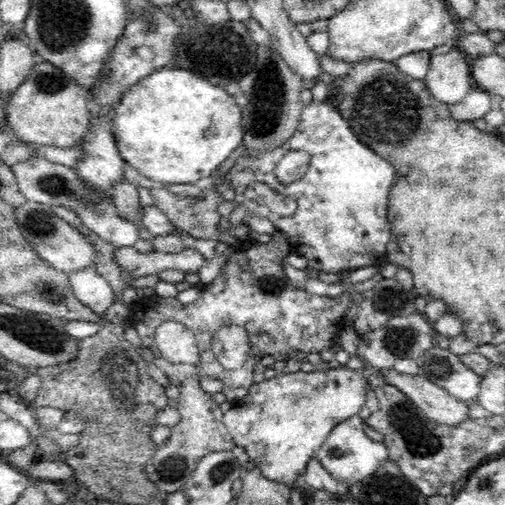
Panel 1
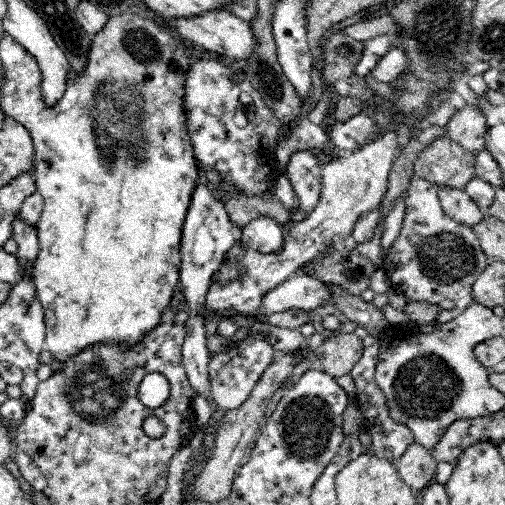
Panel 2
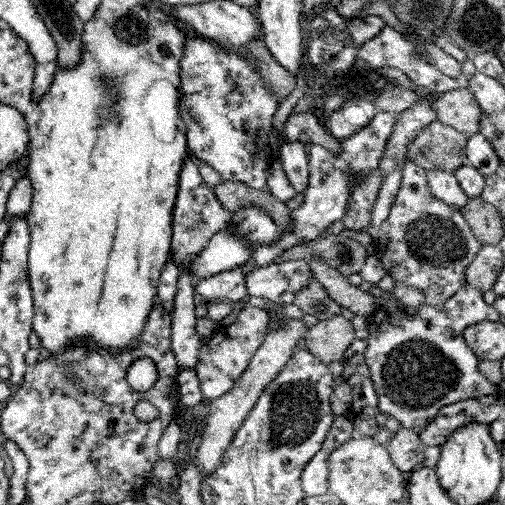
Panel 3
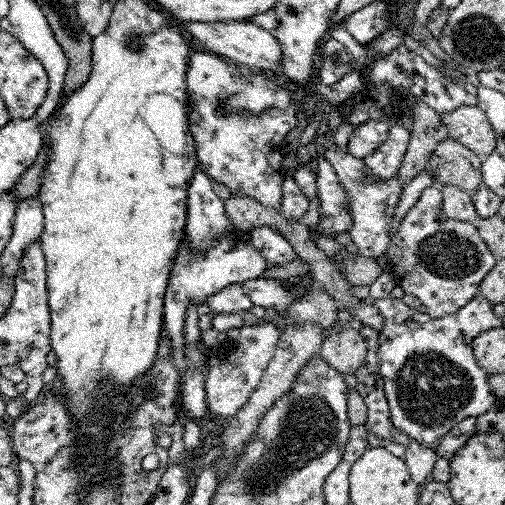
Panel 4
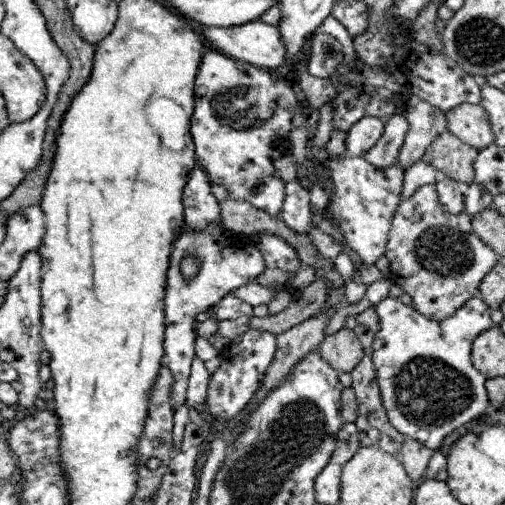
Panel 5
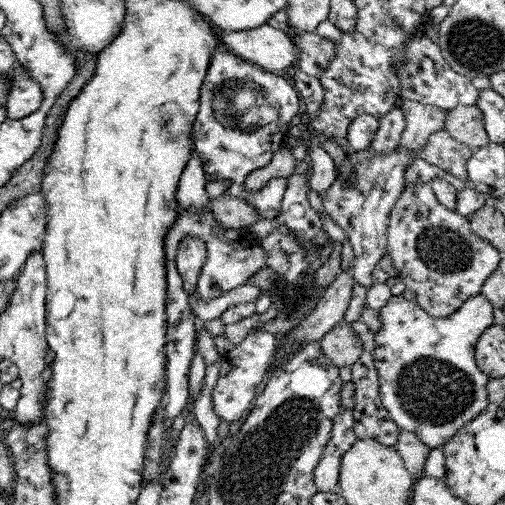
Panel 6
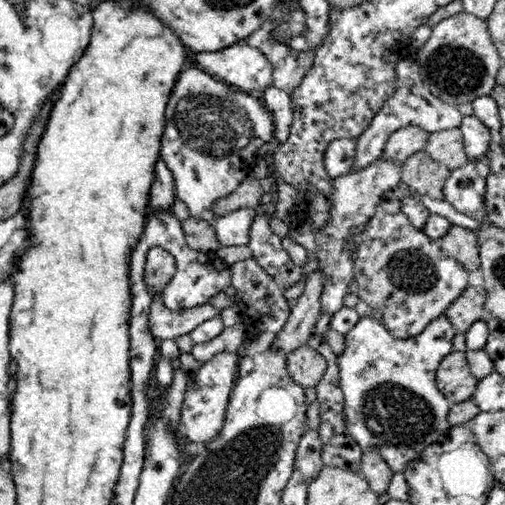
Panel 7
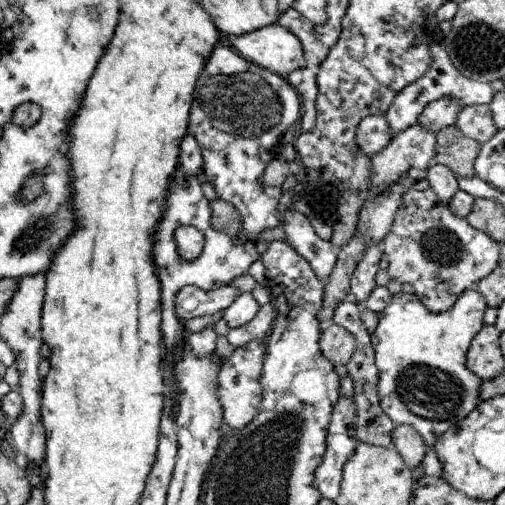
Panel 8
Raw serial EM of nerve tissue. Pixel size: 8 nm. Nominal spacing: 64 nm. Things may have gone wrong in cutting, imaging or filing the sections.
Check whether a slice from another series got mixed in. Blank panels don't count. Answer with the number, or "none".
1

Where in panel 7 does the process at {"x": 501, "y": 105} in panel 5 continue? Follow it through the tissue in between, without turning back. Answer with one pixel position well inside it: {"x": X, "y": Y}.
{"x": 476, "y": 137}

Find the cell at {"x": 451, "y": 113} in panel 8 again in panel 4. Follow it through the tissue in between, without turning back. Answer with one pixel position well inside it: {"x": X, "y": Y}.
{"x": 429, "y": 130}

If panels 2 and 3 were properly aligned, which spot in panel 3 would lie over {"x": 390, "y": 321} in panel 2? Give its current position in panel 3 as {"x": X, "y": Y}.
{"x": 380, "y": 306}

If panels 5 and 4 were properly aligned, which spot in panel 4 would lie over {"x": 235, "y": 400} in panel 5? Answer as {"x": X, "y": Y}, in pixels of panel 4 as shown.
{"x": 236, "y": 398}

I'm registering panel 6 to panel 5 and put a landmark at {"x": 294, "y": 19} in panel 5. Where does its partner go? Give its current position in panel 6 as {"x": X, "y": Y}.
{"x": 292, "y": 22}

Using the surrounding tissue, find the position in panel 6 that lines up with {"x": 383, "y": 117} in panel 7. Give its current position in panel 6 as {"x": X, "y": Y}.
{"x": 405, "y": 94}

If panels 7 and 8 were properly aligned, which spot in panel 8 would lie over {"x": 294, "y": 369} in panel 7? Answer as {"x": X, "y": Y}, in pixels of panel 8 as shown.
{"x": 327, "y": 348}

